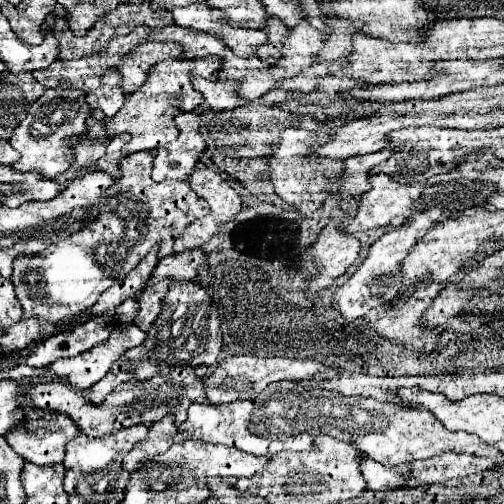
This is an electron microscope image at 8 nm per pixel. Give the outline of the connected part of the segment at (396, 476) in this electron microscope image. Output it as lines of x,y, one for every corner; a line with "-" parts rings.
361,456
359,468
361,468
361,474
363,474
365,482
367,482
367,488
371,488
371,490
393,490
393,488
409,486
403,480
403,476
409,470
409,464
407,466
387,468
387,466
377,464
375,460
371,460
367,456

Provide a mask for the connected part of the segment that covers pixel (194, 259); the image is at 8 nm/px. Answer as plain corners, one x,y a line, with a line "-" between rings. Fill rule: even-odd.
197,248
197,250
171,254
171,256
161,258
149,284
157,282
157,280
163,280
167,276
173,278
173,280
195,280
197,268
203,262
203,256
205,256
205,252

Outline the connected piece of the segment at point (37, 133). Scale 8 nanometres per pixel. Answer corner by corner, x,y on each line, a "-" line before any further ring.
45,90
45,94
31,104
27,118
13,130
13,136
9,138
9,144
21,152
21,158
11,168
17,172
39,170
43,180
53,180
57,174
65,172
73,160
73,150
63,146
63,140
83,134
89,116
91,108
85,102
83,90

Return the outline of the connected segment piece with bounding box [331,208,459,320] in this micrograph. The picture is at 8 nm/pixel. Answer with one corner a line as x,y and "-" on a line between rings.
439,208
427,212
427,214
417,214
417,220
411,218
407,224
383,234
379,240
375,240
369,248
367,258
357,266
355,274
347,278
345,284
337,286
333,298
331,298
331,306
335,312
339,312
345,320
351,318
359,318
363,314
367,314
371,308
389,304
395,296
397,290
401,286
401,274
399,274
399,264
403,262
403,258
411,252
411,248
415,246
415,242
425,234
425,230
429,230
433,224
443,222
447,218
455,218
459,216
459,212
441,212

